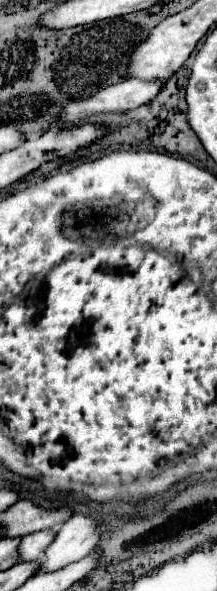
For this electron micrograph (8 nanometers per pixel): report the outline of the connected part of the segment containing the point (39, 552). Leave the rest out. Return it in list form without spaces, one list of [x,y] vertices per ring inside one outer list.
[[[49,528],[49,530],[39,530],[39,532],[23,536],[21,546],[19,546],[21,560],[31,562],[31,560],[43,558],[43,552],[45,552],[47,544],[51,544],[51,540],[55,538],[55,532],[57,532],[57,528]]]

